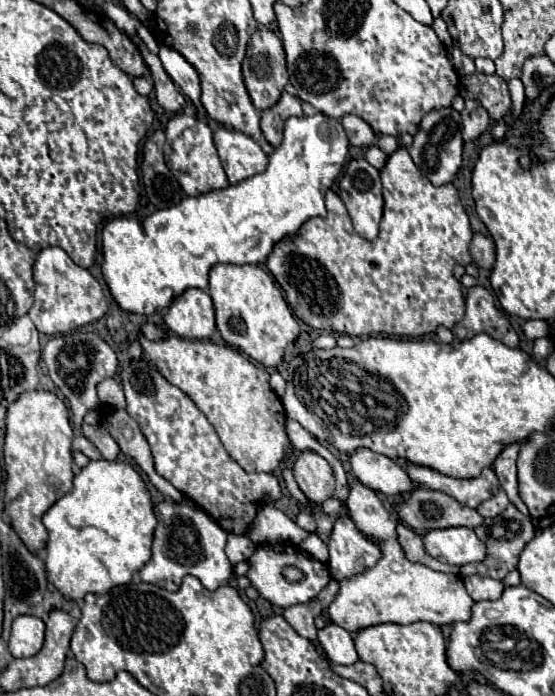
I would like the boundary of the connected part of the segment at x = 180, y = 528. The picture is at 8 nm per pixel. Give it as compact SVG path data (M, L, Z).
M157 503L157 529L153 539L153 555L149 563L139 571L145 583L159 585L167 591L175 591L181 587L181 579L185 575L195 575L207 589L215 591L219 585L225 585L233 573L233 567L225 555L227 533L203 511L197 511L193 505L183 503Z

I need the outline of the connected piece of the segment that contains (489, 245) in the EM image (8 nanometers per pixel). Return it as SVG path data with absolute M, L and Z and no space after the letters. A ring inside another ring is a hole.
M475 235L473 241L471 241L471 257L475 261L477 267L481 269L491 269L493 263L495 263L495 245L491 241L491 237L485 237L485 235Z

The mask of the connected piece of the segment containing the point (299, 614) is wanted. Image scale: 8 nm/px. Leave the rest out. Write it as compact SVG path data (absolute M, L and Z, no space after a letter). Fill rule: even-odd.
M315 599L309 603L293 605L287 607L283 617L287 619L287 623L305 639L309 639L313 645L317 645L317 629L313 625L313 614L315 610L311 610L311 604L315 604Z

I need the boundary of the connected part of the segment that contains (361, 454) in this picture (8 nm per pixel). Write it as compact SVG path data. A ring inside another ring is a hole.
M355 449L349 461L357 479L373 491L381 491L383 495L399 495L409 491L411 485L415 485L407 477L407 473L403 473L403 469L395 465L393 459L373 453L371 449Z

